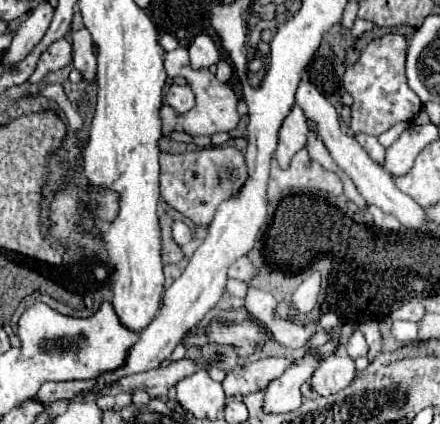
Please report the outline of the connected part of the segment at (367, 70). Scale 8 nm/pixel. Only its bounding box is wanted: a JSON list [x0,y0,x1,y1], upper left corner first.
[344,34,420,136]

